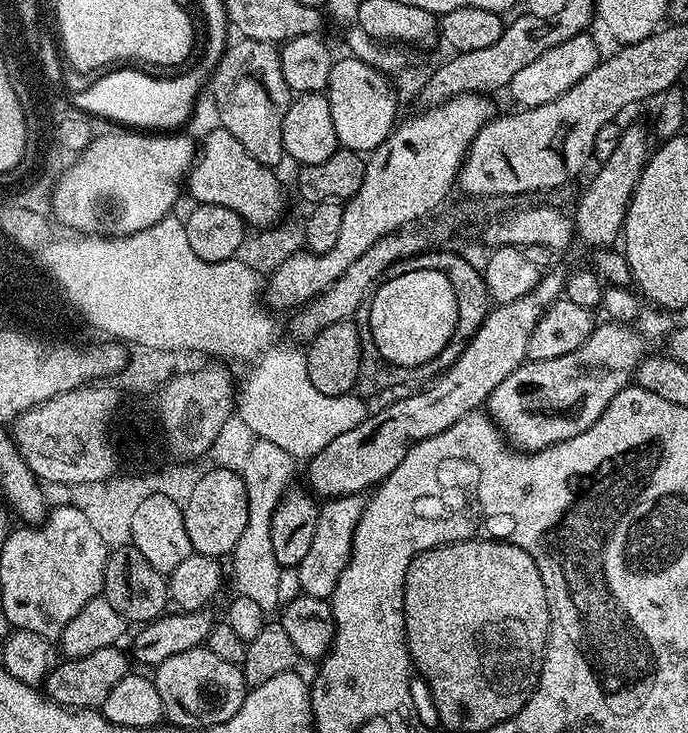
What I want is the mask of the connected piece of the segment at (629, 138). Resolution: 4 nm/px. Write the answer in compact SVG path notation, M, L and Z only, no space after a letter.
M640 124L625 127L618 138L618 150L614 150L612 157L603 160L596 177L585 186L574 211L574 232L588 250L607 248L621 239L624 219L649 155L647 130Z

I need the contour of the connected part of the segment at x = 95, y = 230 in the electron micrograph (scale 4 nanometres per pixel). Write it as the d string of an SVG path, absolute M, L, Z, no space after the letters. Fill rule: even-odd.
M140 130L116 131L120 132L108 132L105 136L97 135L85 145L83 151L71 165L72 172L68 172L68 176L64 176L64 181L60 184L60 192L56 192L56 212L60 212L60 220L64 220L64 224L69 224L70 227L77 228L88 235L129 236L130 234L136 234L138 230L149 228L154 222L164 219L175 209L172 207L175 206L180 192L182 196L182 185L185 183L188 170L191 168L198 151L197 141L192 141L188 136L176 136L180 134L145 134Z

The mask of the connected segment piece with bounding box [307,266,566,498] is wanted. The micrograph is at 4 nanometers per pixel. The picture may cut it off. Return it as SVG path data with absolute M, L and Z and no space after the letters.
M553 266L541 275L538 286L534 286L530 294L522 294L522 298L514 298L514 302L496 304L482 326L478 326L478 334L474 334L454 366L441 372L427 386L421 387L421 392L386 405L381 412L373 411L362 422L358 422L354 430L338 434L334 442L311 457L307 461L307 487L320 498L367 493L395 470L413 444L434 434L442 434L454 426L458 418L487 405L488 395L528 360L530 334L534 334L534 326L538 326L544 311L564 296L565 279L566 272L559 266Z

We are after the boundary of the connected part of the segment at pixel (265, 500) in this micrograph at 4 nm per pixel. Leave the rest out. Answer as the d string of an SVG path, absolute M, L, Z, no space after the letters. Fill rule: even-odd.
M257 437L251 444L244 466L239 470L243 478L243 485L246 486L247 522L242 536L238 538L238 543L230 554L230 561L232 560L230 576L231 579L232 576L234 578L235 593L253 599L265 614L273 613L281 603L280 584L284 574L279 562L274 557L270 522L277 502L289 487L288 480L292 476L294 464L296 464L294 457L287 454L282 446Z

